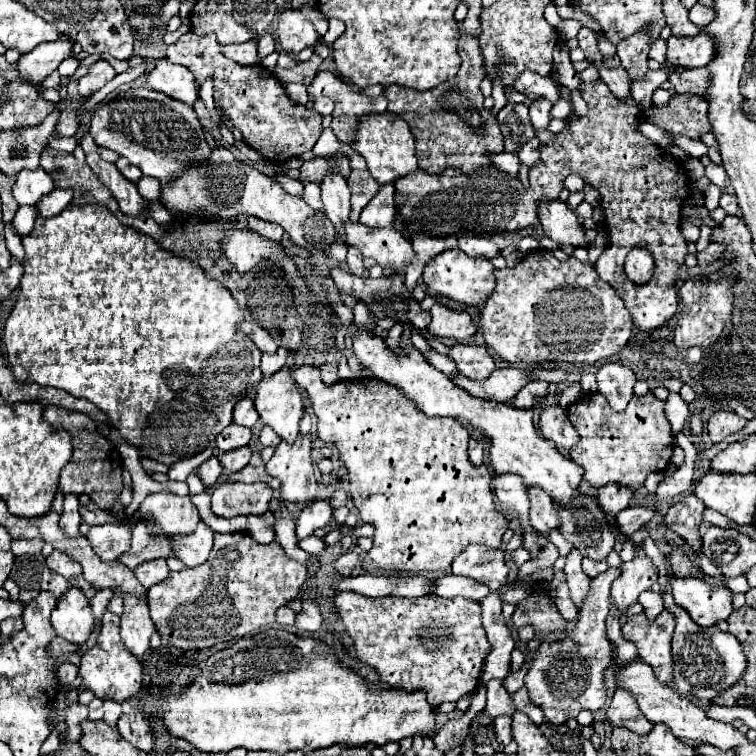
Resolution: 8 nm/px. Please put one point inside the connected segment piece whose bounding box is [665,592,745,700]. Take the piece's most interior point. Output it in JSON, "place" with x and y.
{"place":[706,660]}

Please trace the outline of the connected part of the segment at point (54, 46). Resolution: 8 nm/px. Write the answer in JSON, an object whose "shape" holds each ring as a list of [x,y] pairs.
{"shape":[[[59,36],[55,42],[37,46],[35,50],[23,54],[17,68],[31,84],[41,84],[65,58],[71,56],[71,48],[73,40]]]}

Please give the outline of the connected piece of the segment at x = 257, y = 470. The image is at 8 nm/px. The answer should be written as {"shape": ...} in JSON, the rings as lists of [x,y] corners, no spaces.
{"shape":[[[253,452],[251,456],[251,462],[241,470],[241,472],[235,472],[231,474],[235,482],[247,482],[247,484],[253,484],[253,482],[269,482],[269,486],[273,490],[279,488],[279,480],[269,476],[267,470],[265,470],[265,462],[261,460],[261,454],[259,452]]]}

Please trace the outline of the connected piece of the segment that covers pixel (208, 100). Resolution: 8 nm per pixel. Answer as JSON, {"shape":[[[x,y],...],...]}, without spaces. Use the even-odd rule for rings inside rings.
{"shape":[[[207,78],[205,84],[201,84],[201,88],[199,88],[199,98],[207,104],[207,108],[209,108],[209,112],[211,112],[211,120],[213,120],[215,124],[219,124],[219,118],[217,118],[215,108],[213,108],[213,78]]]}

